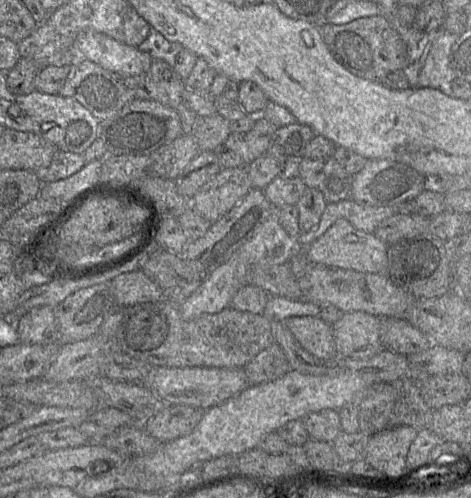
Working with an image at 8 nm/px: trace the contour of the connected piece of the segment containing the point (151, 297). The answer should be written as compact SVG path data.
M141 269L120 274L110 284L118 306L129 307L166 299L162 288Z

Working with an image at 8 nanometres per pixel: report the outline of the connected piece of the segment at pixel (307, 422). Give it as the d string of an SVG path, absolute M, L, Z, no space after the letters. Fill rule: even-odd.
M323 409L301 419L310 439L332 443L342 431L338 410Z

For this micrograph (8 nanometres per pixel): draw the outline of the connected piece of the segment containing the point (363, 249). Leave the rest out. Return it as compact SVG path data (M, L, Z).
M344 218L337 219L317 240L303 247L303 255L311 263L338 267L363 273L386 274L388 268L388 244L379 240L374 233L356 229Z

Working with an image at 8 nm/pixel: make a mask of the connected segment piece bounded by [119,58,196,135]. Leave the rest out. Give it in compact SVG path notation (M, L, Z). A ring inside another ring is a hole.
M152 58L148 71L119 78L134 92L136 98L154 100L176 111L184 135L192 134L196 115L184 101L184 92L187 90L185 80L180 78L166 61Z

